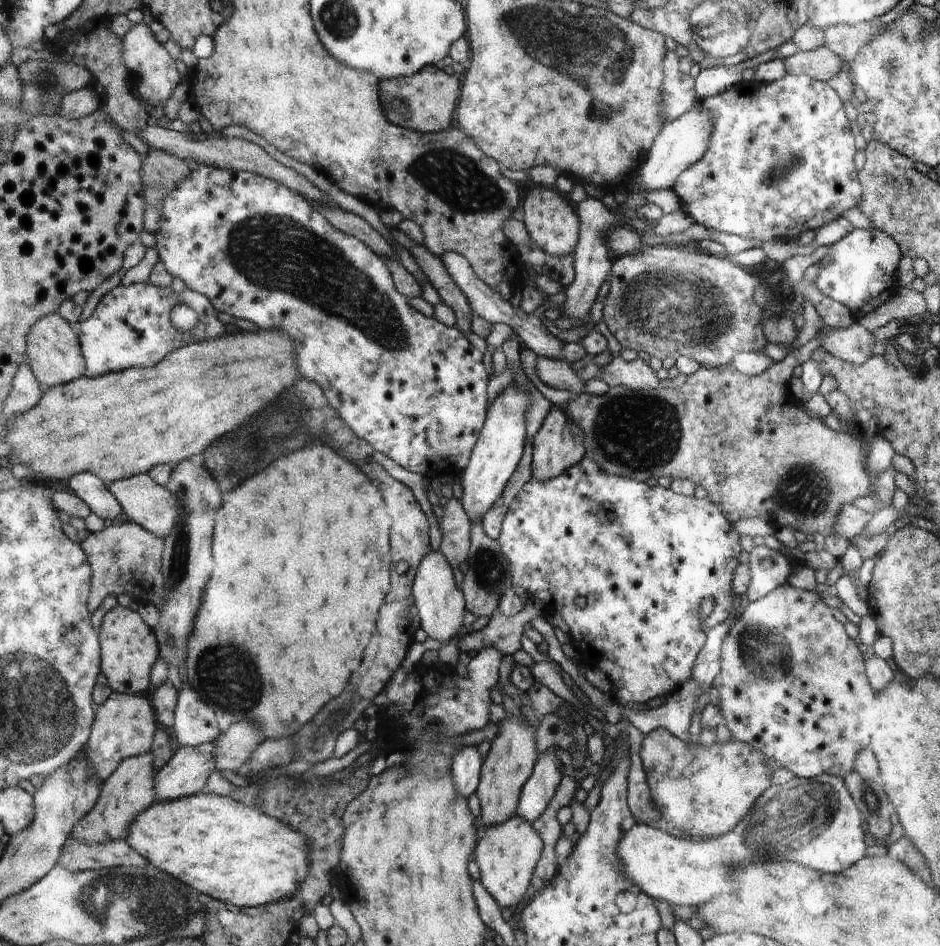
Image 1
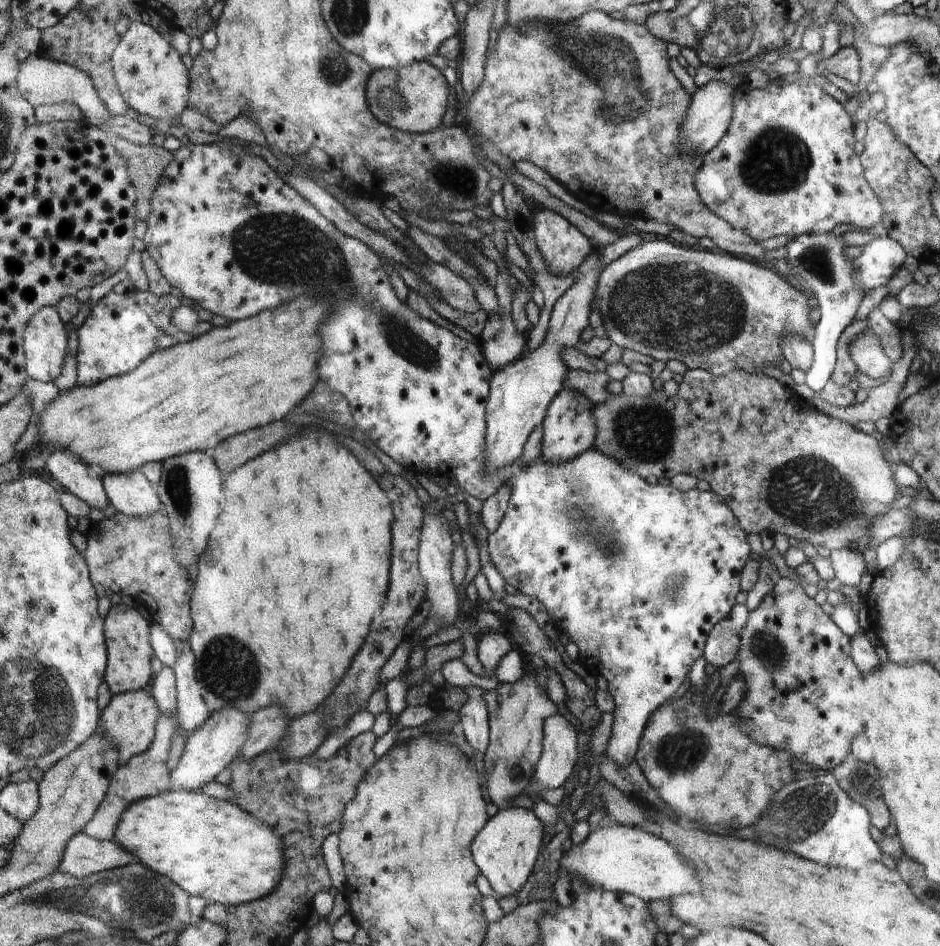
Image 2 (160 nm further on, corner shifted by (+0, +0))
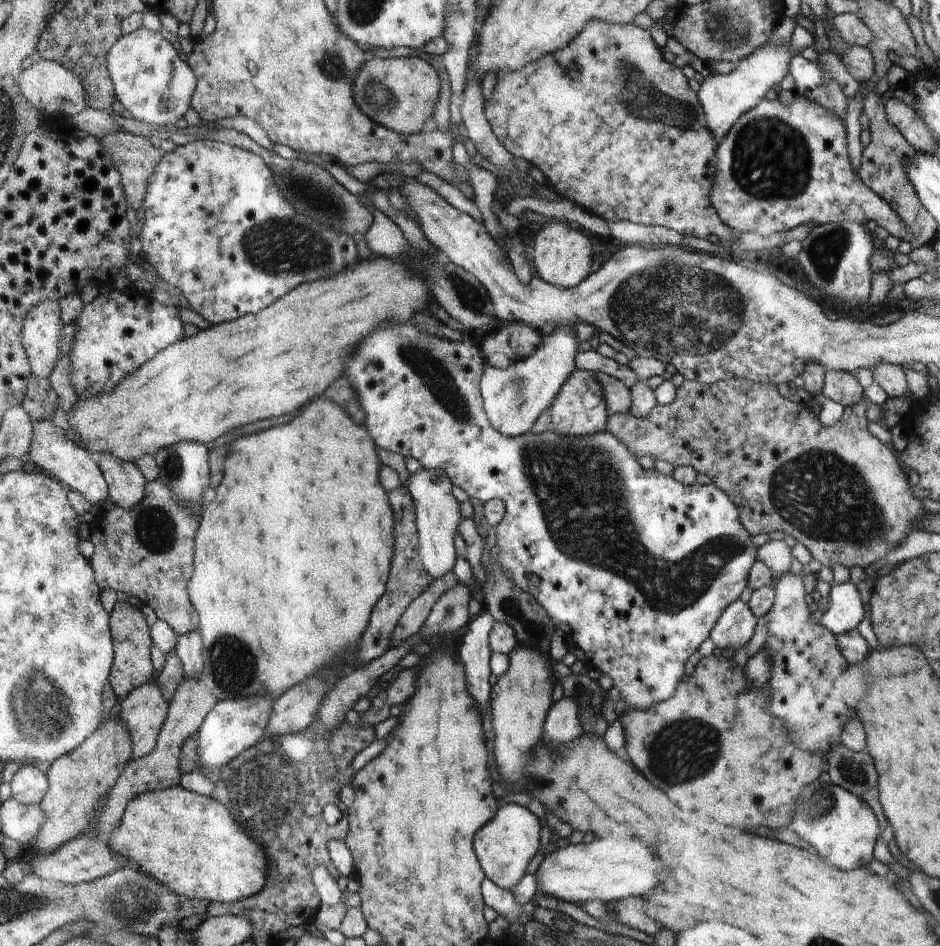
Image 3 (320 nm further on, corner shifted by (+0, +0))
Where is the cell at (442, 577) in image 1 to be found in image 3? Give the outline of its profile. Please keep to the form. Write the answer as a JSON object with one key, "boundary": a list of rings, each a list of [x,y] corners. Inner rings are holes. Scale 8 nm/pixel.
{"boundary":[[[438,469],[418,470],[408,478],[407,488],[416,506],[418,552],[426,572],[433,578],[440,578],[453,570],[457,561],[455,540],[462,516],[460,503],[451,492],[452,482],[445,471]]]}

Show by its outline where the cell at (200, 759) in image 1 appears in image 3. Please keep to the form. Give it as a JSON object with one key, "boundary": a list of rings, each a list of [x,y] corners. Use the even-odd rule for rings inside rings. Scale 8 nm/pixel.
{"boundary":[[[252,696],[238,700],[219,701],[213,712],[206,718],[199,733],[198,754],[201,768],[208,772],[218,771],[238,759],[248,748],[260,743],[265,736],[266,724],[270,719],[274,699],[268,696]]]}

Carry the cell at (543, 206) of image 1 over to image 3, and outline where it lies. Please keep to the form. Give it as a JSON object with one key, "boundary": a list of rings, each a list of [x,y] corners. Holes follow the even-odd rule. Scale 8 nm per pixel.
{"boundary":[[[558,219],[544,220],[542,229],[536,234],[534,240],[534,266],[538,277],[549,284],[559,288],[573,288],[582,283],[590,275],[592,268],[592,242],[588,236],[580,234],[580,230],[570,228],[568,221]]]}

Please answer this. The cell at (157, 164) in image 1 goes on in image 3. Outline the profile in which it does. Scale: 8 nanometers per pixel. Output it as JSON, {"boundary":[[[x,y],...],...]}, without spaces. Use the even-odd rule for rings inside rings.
{"boundary":[[[128,131],[105,136],[103,142],[122,172],[129,204],[135,210],[145,207],[150,180],[155,176],[165,152],[156,148],[149,138]]]}

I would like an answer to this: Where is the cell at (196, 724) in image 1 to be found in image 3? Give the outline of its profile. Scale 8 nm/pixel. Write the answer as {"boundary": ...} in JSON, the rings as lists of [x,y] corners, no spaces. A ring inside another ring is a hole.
{"boundary":[[[201,629],[190,634],[180,636],[176,654],[184,664],[186,678],[200,680],[205,673],[204,636]]]}

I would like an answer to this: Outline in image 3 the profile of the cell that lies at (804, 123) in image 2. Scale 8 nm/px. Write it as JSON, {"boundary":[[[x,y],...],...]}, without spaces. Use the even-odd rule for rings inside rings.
{"boundary":[[[798,94],[789,105],[784,105],[779,97],[772,101],[766,98],[760,100],[754,108],[741,116],[741,119],[733,125],[733,129],[725,139],[722,139],[717,144],[717,160],[717,172],[715,173],[714,185],[710,192],[710,204],[717,210],[718,216],[722,218],[722,221],[727,226],[730,226],[735,232],[741,232],[742,235],[744,233],[756,233],[766,238],[771,234],[790,231],[798,226],[802,226],[802,224],[810,224],[810,222],[814,222],[814,226],[817,227],[824,224],[840,224],[840,222],[846,222],[846,220],[856,224],[867,224],[869,220],[874,220],[878,226],[887,230],[890,236],[908,243],[912,240],[909,230],[906,230],[904,222],[898,218],[889,202],[882,200],[877,193],[874,193],[868,185],[864,184],[860,179],[859,172],[854,170],[854,166],[850,162],[850,156],[848,156],[848,140],[843,119],[838,118],[834,112],[828,112],[826,108],[814,104],[808,96]]]}

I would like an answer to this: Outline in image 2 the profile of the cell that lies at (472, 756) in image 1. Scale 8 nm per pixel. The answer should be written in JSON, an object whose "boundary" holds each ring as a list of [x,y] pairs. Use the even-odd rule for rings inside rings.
{"boundary":[[[477,685],[465,686],[466,702],[458,712],[464,736],[476,752],[484,754],[489,743],[489,710],[485,690]]]}

